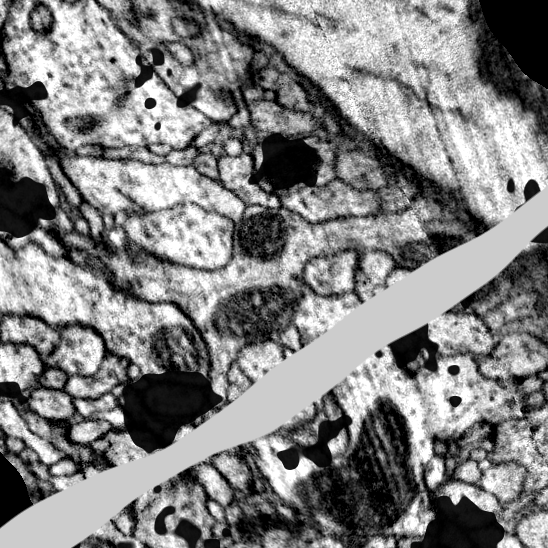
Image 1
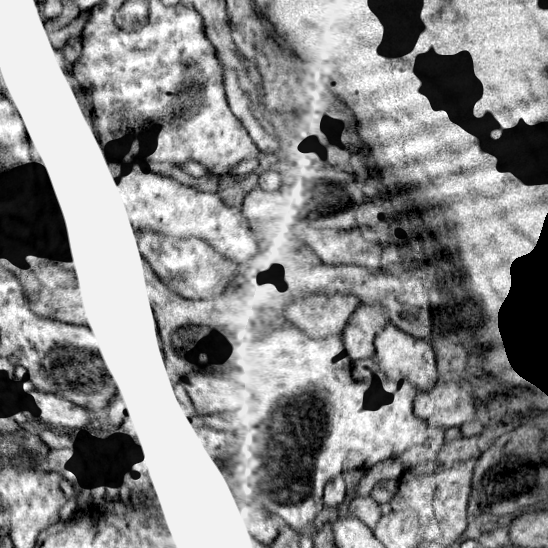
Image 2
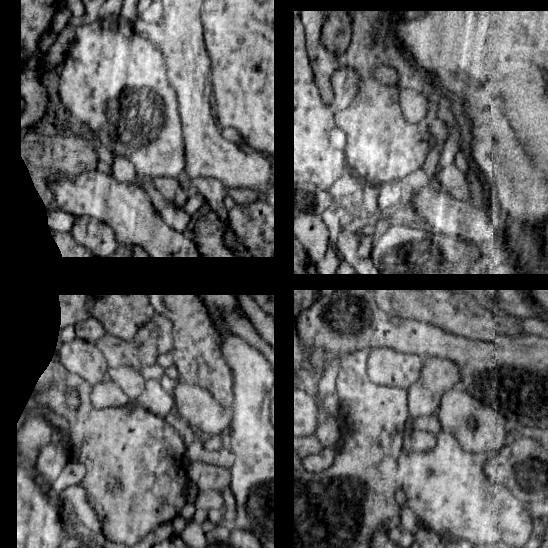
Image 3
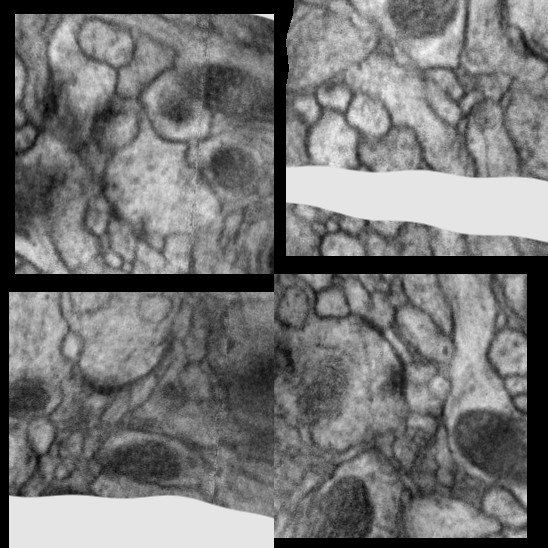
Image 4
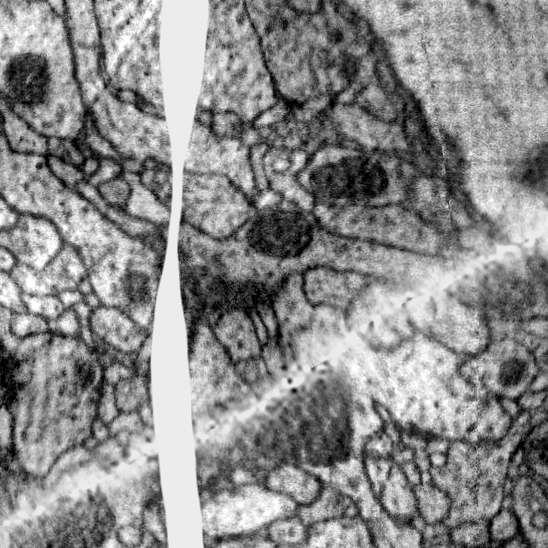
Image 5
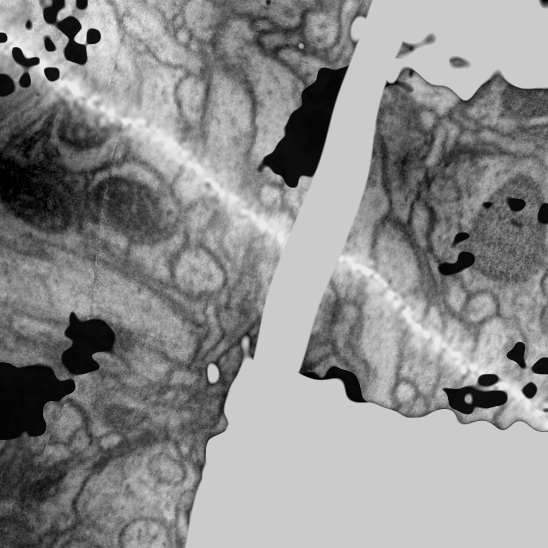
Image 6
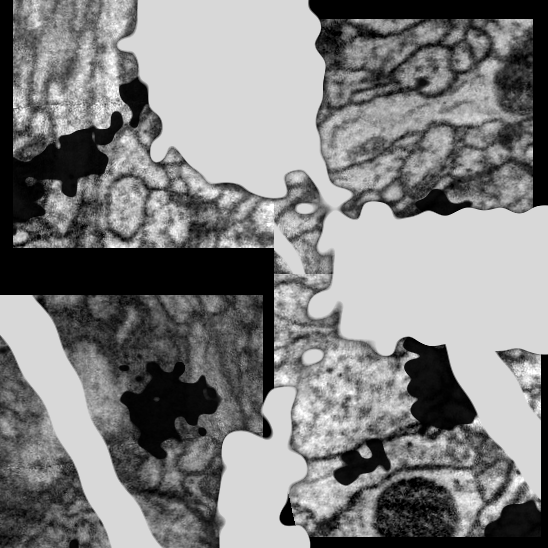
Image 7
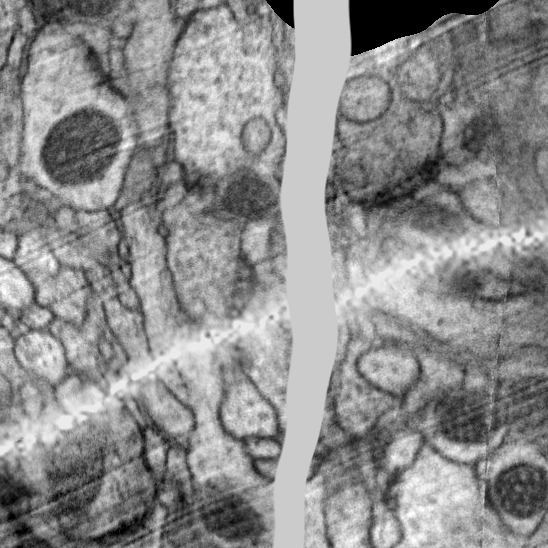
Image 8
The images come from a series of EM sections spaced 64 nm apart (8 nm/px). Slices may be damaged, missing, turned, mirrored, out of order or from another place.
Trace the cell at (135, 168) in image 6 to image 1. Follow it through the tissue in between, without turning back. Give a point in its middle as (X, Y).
(450, 334)

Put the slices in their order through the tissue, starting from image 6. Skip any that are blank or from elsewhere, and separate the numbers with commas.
6, 8, 7, 4, 3, 5, 1, 2

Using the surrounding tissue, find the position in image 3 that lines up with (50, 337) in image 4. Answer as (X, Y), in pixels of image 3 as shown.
(316, 127)

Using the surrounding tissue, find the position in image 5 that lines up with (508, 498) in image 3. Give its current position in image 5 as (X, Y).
(488, 396)

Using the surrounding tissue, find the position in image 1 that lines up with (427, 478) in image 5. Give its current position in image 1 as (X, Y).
(486, 467)

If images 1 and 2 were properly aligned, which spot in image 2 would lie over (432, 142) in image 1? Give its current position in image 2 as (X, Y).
(459, 218)

